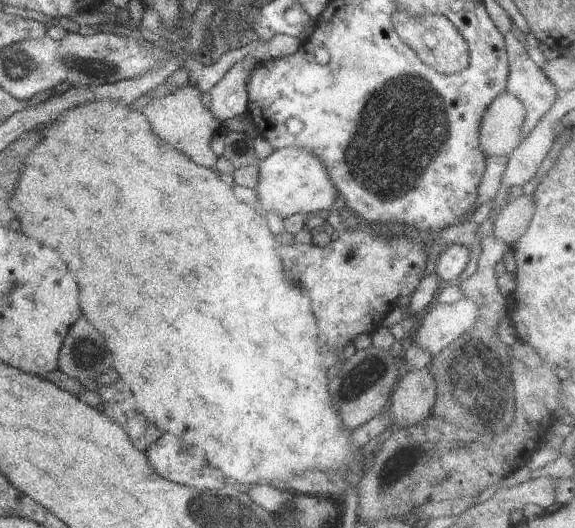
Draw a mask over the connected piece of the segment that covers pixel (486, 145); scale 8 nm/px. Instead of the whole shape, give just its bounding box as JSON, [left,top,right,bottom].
[479,93,525,157]

